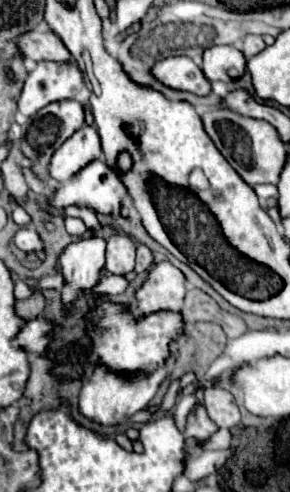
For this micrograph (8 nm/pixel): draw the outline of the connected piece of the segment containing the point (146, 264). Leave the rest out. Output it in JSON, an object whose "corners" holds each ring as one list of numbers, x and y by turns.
{"corners":[[138,244,138,256,136,256,136,268,134,271,125,274,124,277,128,281,135,279,137,274,142,274,142,272,148,272,150,268,154,266,154,256,152,256,152,250,144,244]]}

